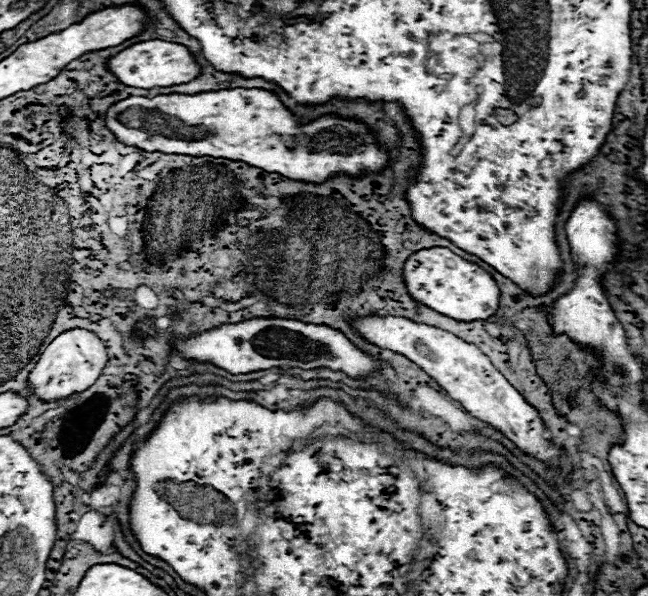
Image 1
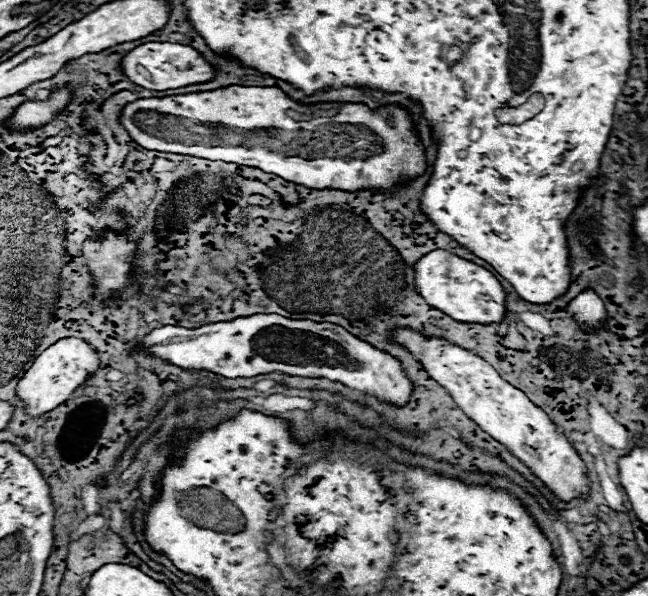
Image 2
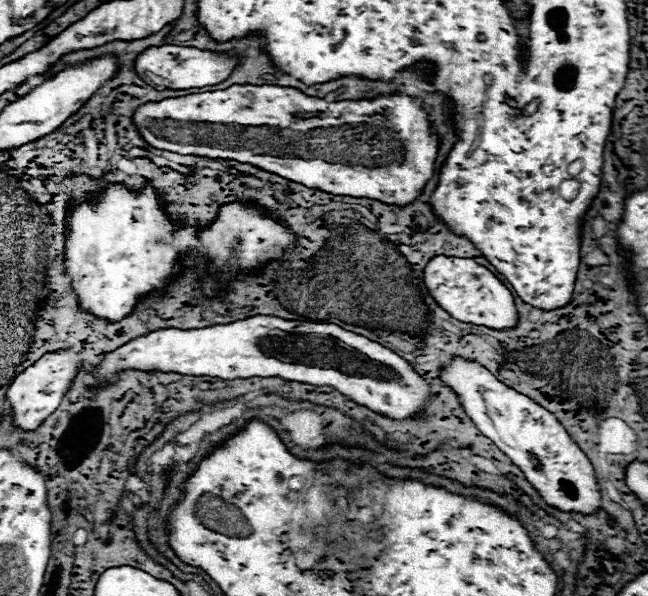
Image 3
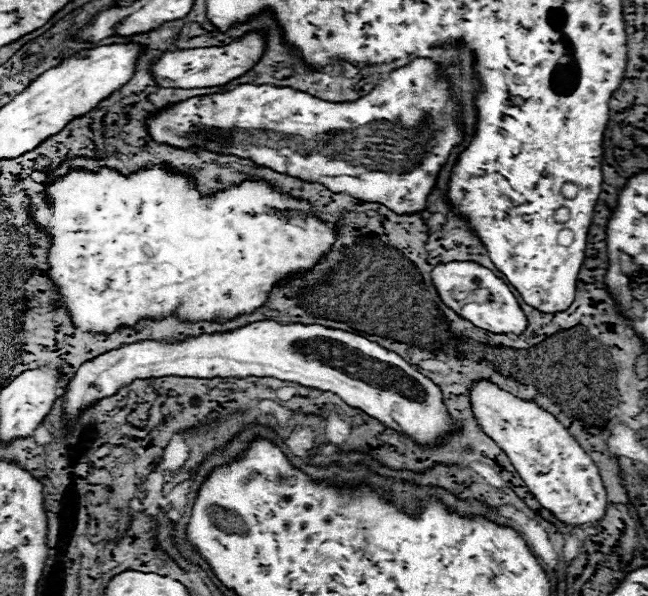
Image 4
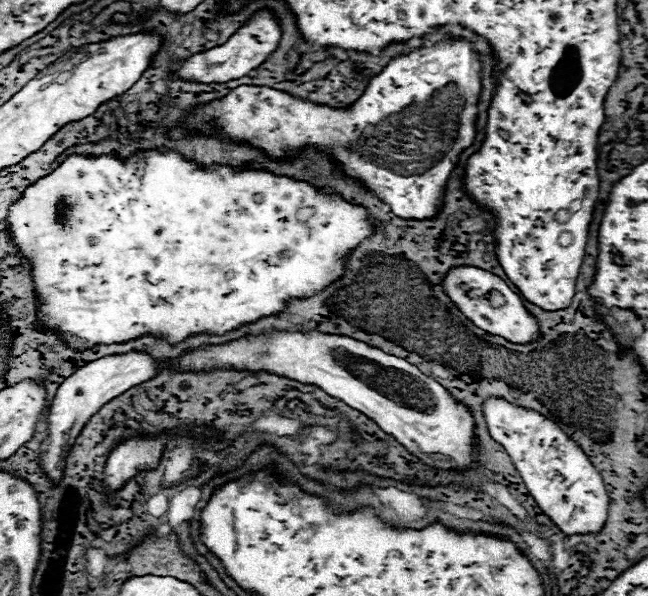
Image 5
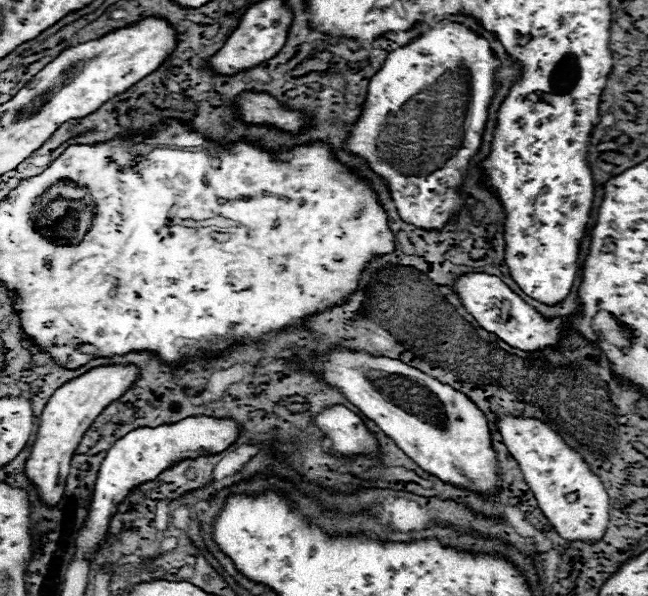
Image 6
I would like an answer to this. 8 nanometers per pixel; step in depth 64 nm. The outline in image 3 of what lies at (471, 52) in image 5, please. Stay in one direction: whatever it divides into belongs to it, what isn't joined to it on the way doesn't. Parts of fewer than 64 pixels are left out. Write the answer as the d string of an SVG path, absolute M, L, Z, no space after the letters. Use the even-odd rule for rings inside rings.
M234 84L218 92L144 104L136 110L134 124L144 140L160 150L248 162L260 170L300 182L308 188L318 188L338 196L368 196L370 200L380 200L400 208L412 204L422 194L426 182L434 174L440 150L440 134L432 128L428 110L420 100L408 94L384 94L374 100L328 102L286 86Z

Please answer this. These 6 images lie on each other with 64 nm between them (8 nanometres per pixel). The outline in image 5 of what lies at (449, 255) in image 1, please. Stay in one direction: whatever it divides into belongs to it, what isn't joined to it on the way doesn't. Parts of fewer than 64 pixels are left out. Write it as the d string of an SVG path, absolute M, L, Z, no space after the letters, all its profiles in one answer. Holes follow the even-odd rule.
M474 266L454 268L444 278L444 290L458 306L458 310L484 332L504 336L508 342L514 342L514 344L528 344L542 336L538 320L524 308L522 298L516 292L512 292L508 284L492 272L486 272Z

